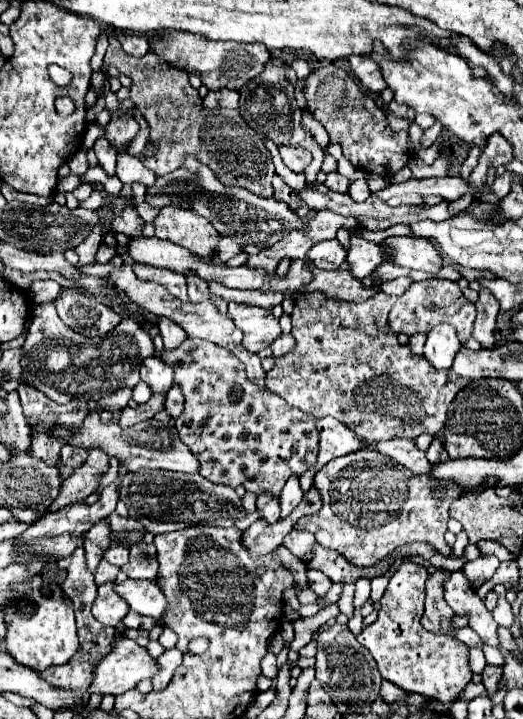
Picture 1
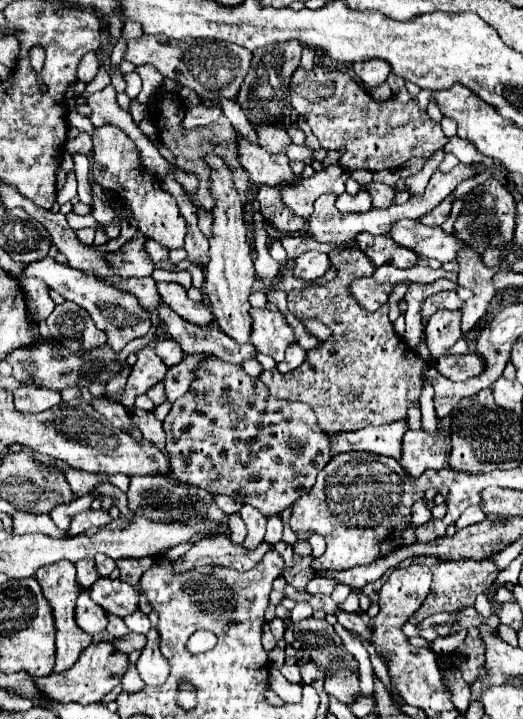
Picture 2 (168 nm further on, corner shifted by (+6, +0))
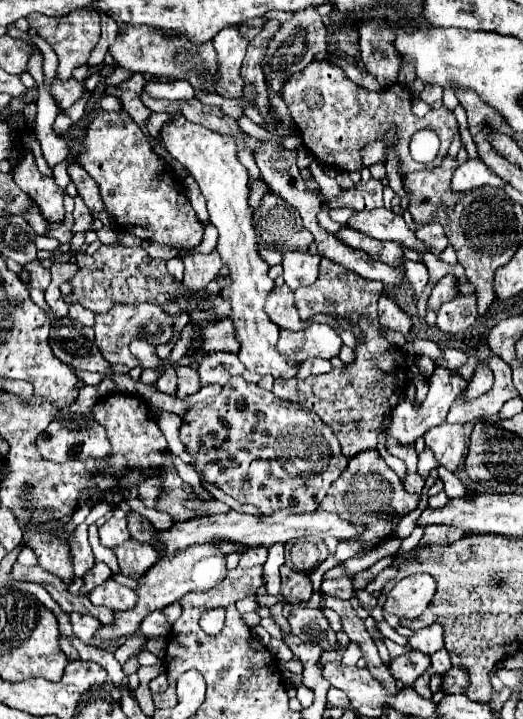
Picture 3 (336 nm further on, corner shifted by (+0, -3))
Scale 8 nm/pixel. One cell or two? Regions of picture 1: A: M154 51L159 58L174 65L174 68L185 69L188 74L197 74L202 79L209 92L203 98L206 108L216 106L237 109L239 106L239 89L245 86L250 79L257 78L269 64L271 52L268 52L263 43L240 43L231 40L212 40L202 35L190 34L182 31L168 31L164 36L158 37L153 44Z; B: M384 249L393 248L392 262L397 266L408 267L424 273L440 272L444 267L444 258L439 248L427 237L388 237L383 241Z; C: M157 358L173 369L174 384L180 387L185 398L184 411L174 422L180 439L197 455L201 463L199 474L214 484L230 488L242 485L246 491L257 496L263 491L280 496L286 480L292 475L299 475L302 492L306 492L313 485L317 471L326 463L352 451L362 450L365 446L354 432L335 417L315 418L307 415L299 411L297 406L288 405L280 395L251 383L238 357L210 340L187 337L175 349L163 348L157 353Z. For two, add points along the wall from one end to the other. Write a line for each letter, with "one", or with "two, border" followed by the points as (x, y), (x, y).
A: two, border (238, 90), (223, 87), (209, 91)
B: one
C: two, border (317, 418), (314, 422), (314, 430), (318, 438), (317, 454), (314, 461), (300, 476)

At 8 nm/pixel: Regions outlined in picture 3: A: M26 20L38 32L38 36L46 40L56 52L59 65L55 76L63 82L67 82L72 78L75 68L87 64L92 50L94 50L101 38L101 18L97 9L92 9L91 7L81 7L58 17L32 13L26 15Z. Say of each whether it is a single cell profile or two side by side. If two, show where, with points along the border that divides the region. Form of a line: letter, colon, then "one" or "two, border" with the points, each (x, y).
A: one

